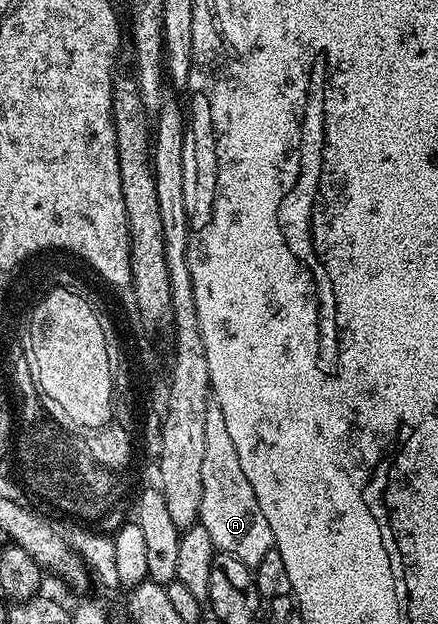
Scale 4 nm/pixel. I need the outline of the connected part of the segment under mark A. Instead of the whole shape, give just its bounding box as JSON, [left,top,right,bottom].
[199,399,275,567]

